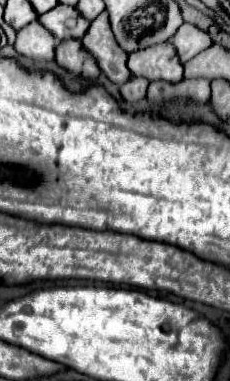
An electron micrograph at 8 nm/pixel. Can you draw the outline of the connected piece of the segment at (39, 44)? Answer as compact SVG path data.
M38 20L26 24L24 28L18 30L16 34L16 52L28 58L36 60L52 60L54 58L54 48L56 40L52 32L48 32Z

